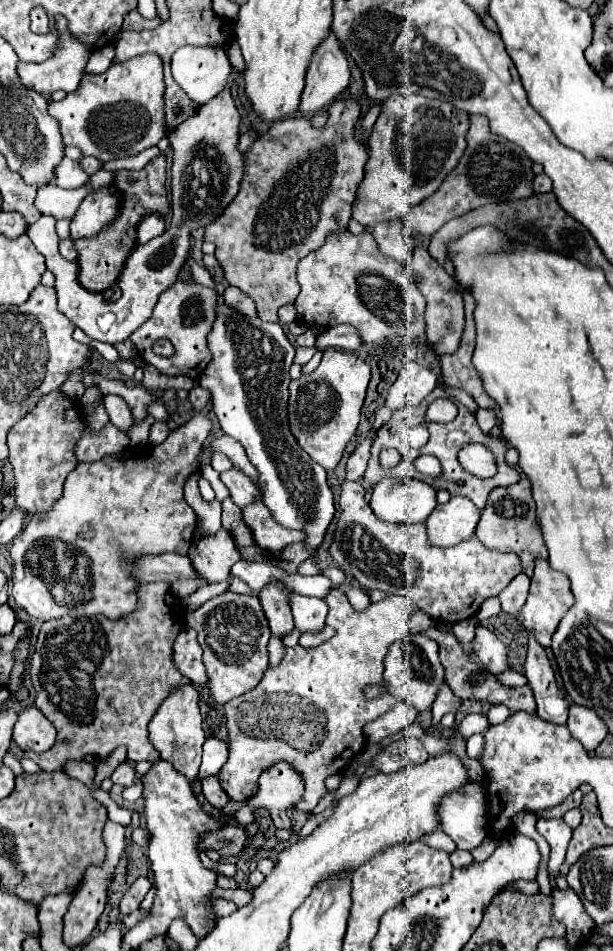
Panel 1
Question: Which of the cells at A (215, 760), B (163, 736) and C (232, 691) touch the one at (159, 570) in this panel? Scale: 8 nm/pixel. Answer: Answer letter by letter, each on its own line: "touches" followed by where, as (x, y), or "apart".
A: apart
B: apart
C: apart

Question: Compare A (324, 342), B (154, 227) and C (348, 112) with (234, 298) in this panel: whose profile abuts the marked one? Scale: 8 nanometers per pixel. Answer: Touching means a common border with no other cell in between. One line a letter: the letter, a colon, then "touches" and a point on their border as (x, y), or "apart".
A: apart
B: apart
C: touches (248, 297)

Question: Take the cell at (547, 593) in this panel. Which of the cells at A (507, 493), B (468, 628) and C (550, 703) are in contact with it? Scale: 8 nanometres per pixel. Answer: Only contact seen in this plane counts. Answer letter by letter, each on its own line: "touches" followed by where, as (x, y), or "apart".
A: touches (534, 564)
B: apart
C: touches (536, 638)

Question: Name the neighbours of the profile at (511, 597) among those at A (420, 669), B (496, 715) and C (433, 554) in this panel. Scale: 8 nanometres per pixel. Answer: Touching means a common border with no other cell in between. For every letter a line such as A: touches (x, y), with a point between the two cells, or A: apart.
A: apart
B: apart
C: touches (509, 583)

